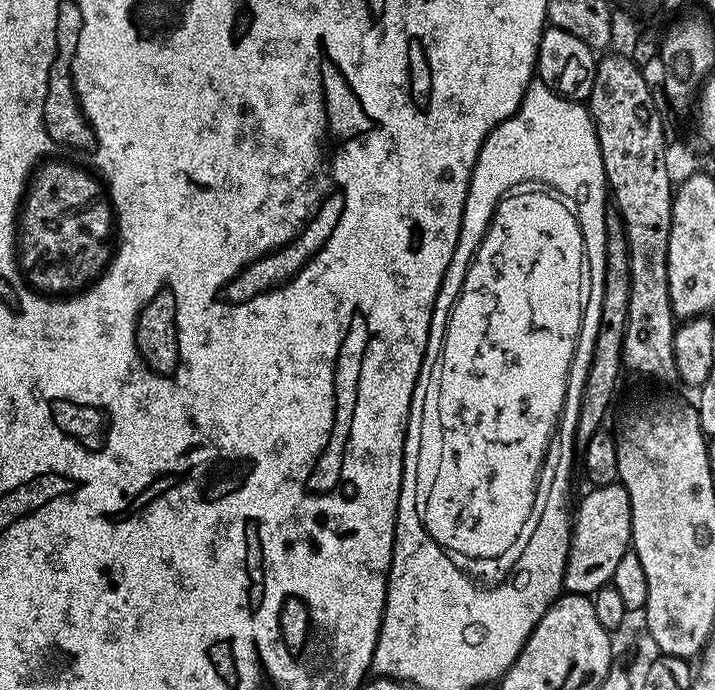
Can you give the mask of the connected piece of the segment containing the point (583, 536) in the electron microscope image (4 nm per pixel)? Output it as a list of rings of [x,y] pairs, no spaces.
[[[617,482],[614,484],[607,484],[601,488],[593,487],[592,492],[588,492],[580,500],[580,505],[575,505],[574,508],[574,523],[570,528],[570,543],[568,546],[568,561],[564,563],[564,583],[562,585],[563,591],[565,593],[569,592],[579,592],[581,594],[595,594],[603,584],[612,583],[612,576],[618,567],[618,562],[622,561],[622,556],[626,555],[632,547],[632,511],[630,510],[630,494],[626,489],[624,489],[623,484]]]

